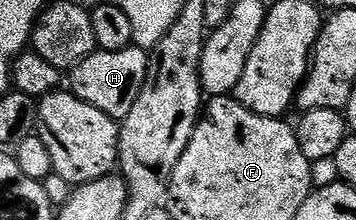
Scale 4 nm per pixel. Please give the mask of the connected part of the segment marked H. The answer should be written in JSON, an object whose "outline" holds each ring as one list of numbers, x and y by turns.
{"outline":[[130,47,123,51,103,51,87,55,83,63,79,63,74,69,68,70,68,88,85,103,91,103,91,107,99,107,104,115,113,118,120,123,126,115,135,107,135,99,139,99,139,91,143,91,143,83,147,79,150,54,144,49]]}

